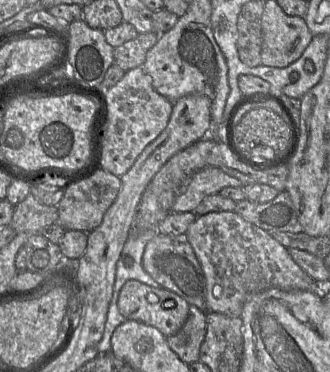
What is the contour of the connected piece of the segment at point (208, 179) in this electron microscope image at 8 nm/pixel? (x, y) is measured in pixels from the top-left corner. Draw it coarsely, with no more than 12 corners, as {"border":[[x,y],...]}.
{"border":[[216,167],[189,178],[171,211],[192,212],[205,197],[241,180]]}

